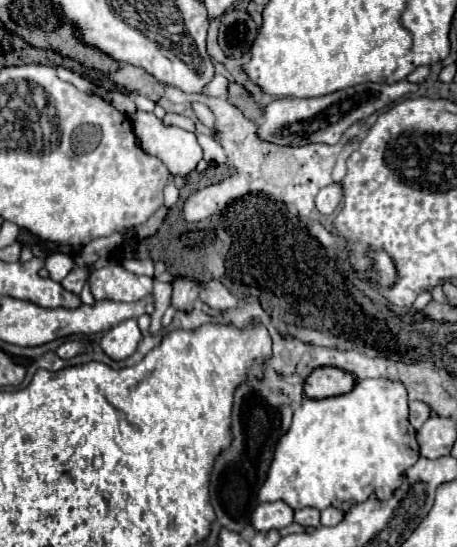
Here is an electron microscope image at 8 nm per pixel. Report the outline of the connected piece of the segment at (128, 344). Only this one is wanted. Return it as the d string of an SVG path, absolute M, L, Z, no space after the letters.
M127 319L127 321L121 321L119 325L111 327L103 335L99 345L113 361L121 361L121 359L127 359L135 353L139 339L141 339L141 331L137 327L137 321Z

